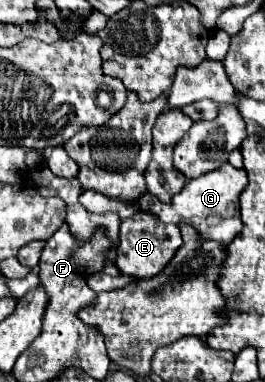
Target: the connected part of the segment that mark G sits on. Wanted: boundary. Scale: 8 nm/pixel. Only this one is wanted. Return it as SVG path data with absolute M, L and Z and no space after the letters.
M225 162L225 166L219 166L219 170L189 180L187 186L175 198L171 198L171 204L163 204L157 198L151 198L151 194L143 194L139 198L139 208L157 214L163 222L179 224L181 220L185 220L191 226L195 226L203 238L229 244L243 228L239 214L239 196L245 190L245 186L247 172L243 168L233 168L229 162Z

